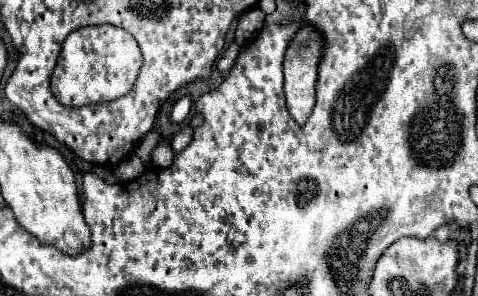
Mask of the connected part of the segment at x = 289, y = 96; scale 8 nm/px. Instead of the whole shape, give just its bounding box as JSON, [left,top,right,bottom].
[284,25,322,125]

